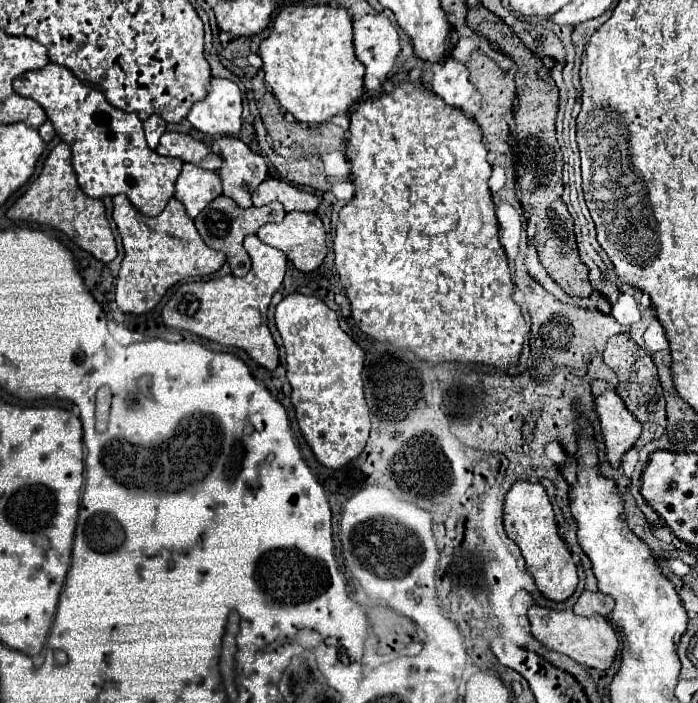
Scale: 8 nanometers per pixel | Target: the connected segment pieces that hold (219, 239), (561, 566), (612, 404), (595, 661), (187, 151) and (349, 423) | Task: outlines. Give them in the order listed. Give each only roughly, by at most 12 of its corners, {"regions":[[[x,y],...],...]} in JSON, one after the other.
{"regions":[[[216,197],[196,219],[202,239],[224,251],[232,275],[250,271],[246,235],[280,223],[280,203],[238,207]],[[518,481],[506,535],[538,591],[566,601],[578,573],[540,483]],[[594,381],[596,413],[612,467],[634,447],[640,421],[616,389]],[[530,607],[532,635],[584,667],[608,669],[618,635],[600,617]],[[166,131],[156,153],[218,171],[222,159],[202,141]],[[300,293],[276,305],[296,421],[340,469],[368,441],[364,351]]]}

